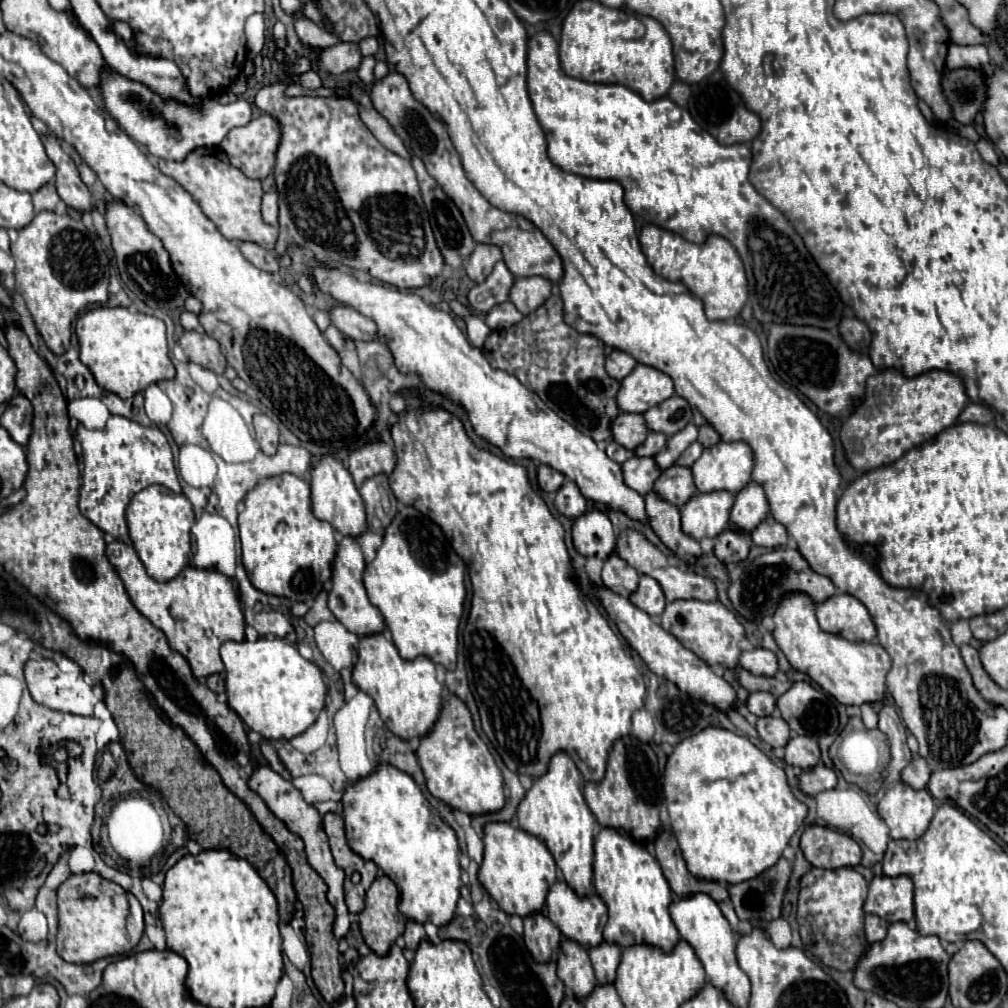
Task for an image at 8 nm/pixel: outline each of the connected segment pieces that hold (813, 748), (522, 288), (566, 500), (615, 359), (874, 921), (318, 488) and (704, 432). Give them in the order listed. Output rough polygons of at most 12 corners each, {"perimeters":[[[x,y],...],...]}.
{"perimeters":[[[794,735],[786,745],[788,765],[810,769],[820,761],[818,743]],[[544,277],[518,279],[510,301],[530,315],[552,293]],[[572,481],[558,489],[554,505],[572,519],[588,511],[588,501]],[[624,351],[606,357],[606,371],[622,381],[636,361]],[[866,915],[866,939],[884,939],[888,923],[878,915]],[[334,455],[312,465],[310,507],[342,535],[366,531],[364,501]],[[702,425],[698,441],[712,447],[720,441],[712,425]]]}

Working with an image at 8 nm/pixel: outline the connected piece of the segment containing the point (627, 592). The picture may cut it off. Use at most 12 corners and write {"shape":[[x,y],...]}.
{"shape":[[614,553],[604,561],[602,583],[622,597],[638,587],[638,571]]}

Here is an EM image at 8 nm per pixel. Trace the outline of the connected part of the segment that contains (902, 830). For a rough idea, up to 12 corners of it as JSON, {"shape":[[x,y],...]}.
{"shape":[[900,781],[876,809],[892,839],[918,839],[936,803]]}

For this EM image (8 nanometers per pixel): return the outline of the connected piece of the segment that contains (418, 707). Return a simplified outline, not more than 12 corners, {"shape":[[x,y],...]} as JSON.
{"shape":[[386,633],[358,637],[352,681],[406,741],[436,723],[442,685]]}

